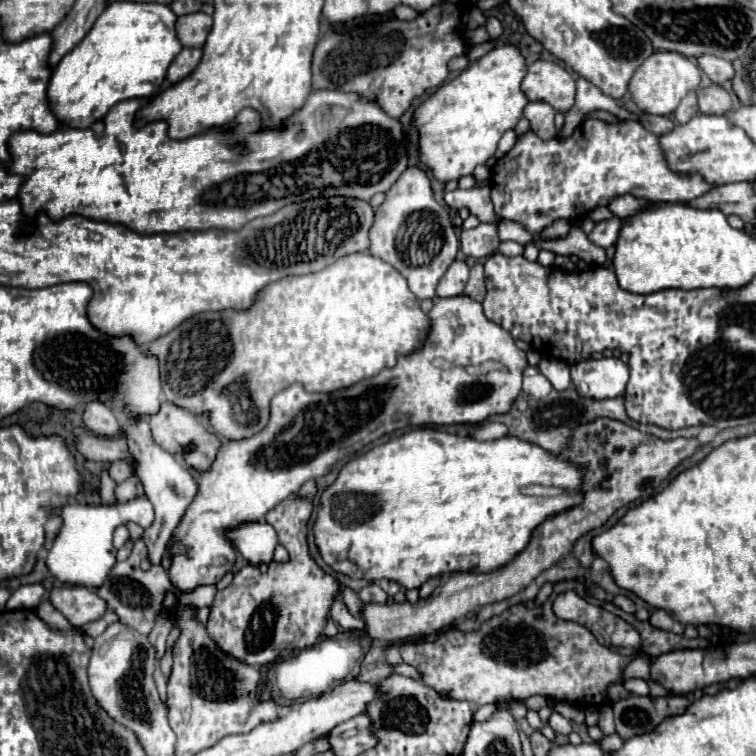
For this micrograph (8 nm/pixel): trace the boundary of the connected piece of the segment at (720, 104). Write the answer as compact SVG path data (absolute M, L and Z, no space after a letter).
M720 85L698 89L698 107L704 115L728 115L732 111L732 99Z

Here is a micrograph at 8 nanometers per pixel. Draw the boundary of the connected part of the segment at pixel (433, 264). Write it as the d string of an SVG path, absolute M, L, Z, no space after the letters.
M408 167L386 191L384 203L376 209L370 227L370 255L390 263L404 275L410 291L422 301L436 295L436 285L456 259L460 241L454 233L450 213L434 199L430 177L422 167Z

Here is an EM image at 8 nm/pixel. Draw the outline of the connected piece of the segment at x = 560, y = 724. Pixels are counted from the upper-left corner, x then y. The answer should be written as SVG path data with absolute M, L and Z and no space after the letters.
M552 711L550 719L548 719L548 725L554 729L554 733L564 733L564 735L568 735L568 733L572 731L570 721L568 721L566 717L562 717L560 713L556 713L556 711Z

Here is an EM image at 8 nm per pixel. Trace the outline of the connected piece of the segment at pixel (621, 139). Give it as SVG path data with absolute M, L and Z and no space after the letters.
M586 119L576 127L576 131L568 139L550 139L542 141L536 133L528 131L522 135L512 151L508 151L502 159L492 167L492 203L494 211L510 221L522 223L530 233L540 233L556 219L578 219L588 211L608 205L610 197L630 193L638 199L646 201L664 201L664 203L690 203L718 185L708 183L702 175L682 175L668 167L666 155L660 147L658 135L650 133L638 121L614 121L606 123L602 119Z

